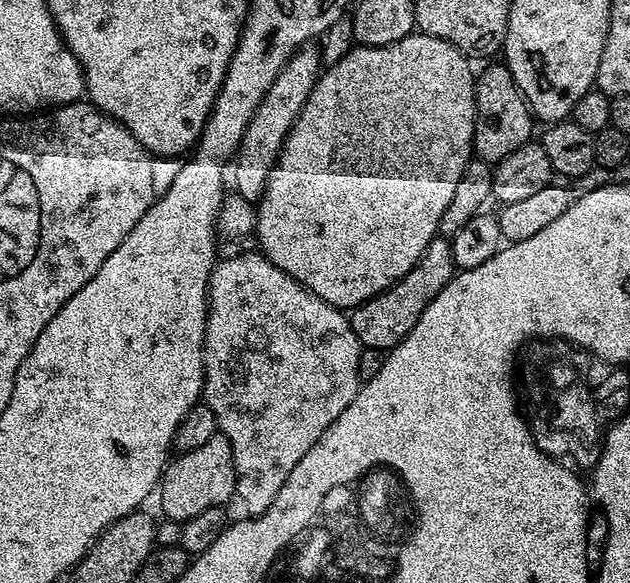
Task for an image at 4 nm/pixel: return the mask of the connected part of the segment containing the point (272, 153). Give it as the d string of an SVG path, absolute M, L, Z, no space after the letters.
M314 44L300 46L297 52L282 65L276 80L268 88L268 92L264 92L256 112L244 128L236 157L233 159L233 162L235 161L233 189L244 200L257 203L262 197L266 181L272 168L278 162L282 146L290 135L291 128L296 124L312 88L318 82L318 75L323 69L321 49Z

